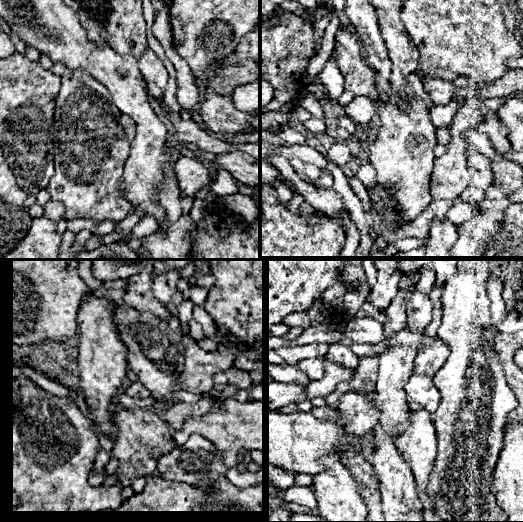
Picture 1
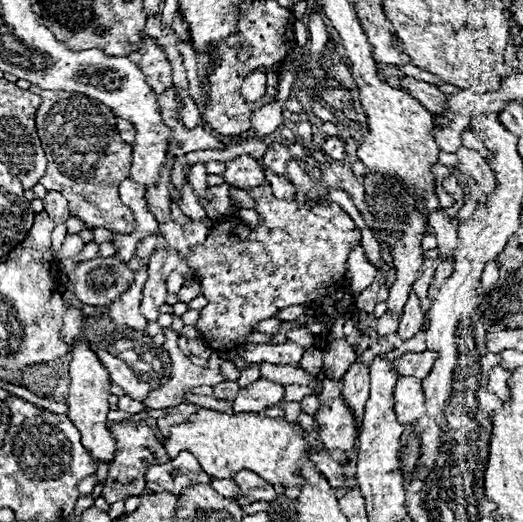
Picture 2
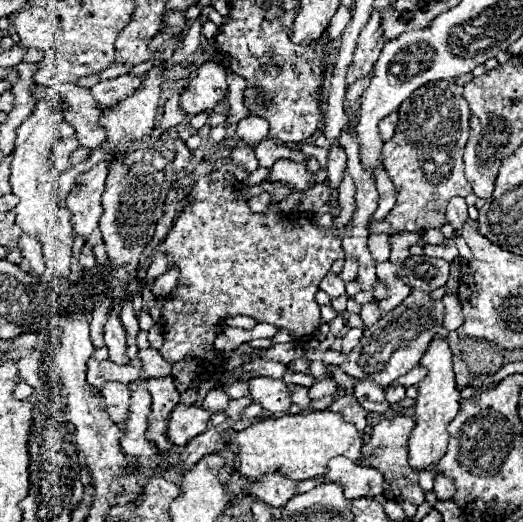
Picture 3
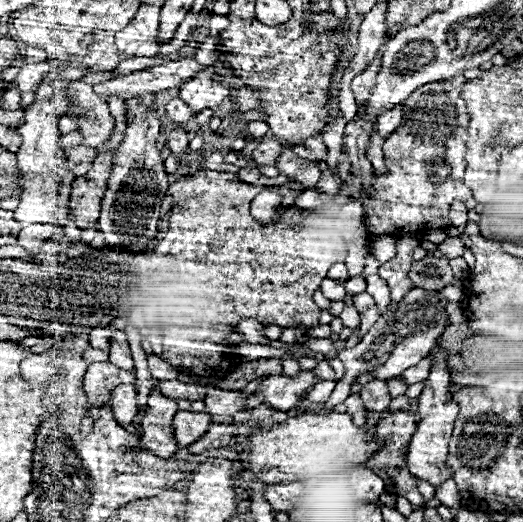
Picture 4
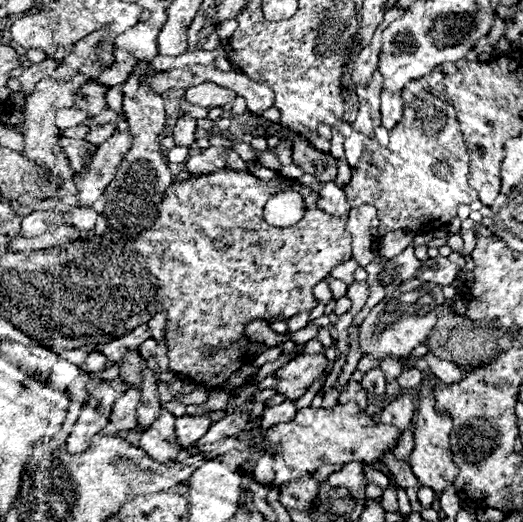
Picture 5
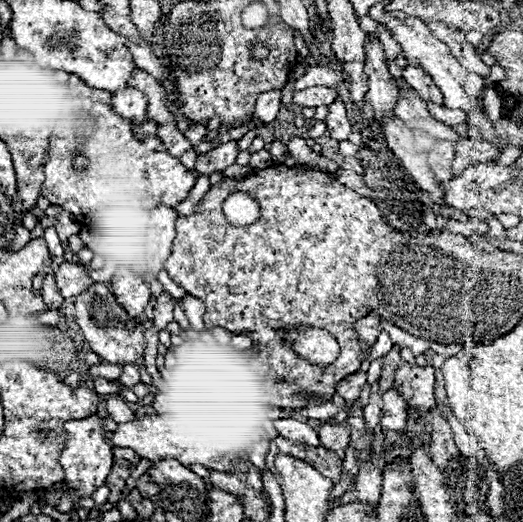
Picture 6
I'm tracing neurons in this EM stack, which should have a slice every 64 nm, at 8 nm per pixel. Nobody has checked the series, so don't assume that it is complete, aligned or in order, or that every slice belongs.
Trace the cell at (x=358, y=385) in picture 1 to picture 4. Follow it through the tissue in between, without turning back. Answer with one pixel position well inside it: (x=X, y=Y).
(x=158, y=423)

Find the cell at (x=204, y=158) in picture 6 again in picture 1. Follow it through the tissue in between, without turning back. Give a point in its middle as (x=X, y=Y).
(x=245, y=169)

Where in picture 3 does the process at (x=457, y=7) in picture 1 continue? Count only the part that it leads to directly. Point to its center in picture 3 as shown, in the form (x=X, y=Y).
(x=74, y=12)

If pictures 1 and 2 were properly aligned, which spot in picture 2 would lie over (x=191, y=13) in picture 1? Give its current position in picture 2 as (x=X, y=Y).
(x=200, y=2)

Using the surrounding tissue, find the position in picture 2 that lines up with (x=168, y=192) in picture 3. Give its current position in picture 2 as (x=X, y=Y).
(x=359, y=187)

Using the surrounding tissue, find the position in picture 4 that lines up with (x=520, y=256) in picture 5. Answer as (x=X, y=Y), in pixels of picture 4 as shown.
(x=521, y=260)

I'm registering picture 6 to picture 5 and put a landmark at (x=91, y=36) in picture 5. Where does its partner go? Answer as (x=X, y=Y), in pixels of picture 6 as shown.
(x=425, y=26)

